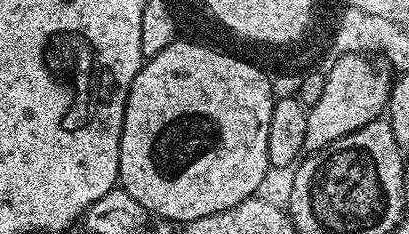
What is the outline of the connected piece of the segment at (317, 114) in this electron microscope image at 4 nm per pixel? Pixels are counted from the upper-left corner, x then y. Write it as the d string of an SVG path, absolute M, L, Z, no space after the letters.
M364 53L341 54L332 68L327 68L324 80L326 89L318 97L318 105L307 108L304 151L321 151L326 145L362 129L370 121L381 118L388 105L390 78L379 71Z

